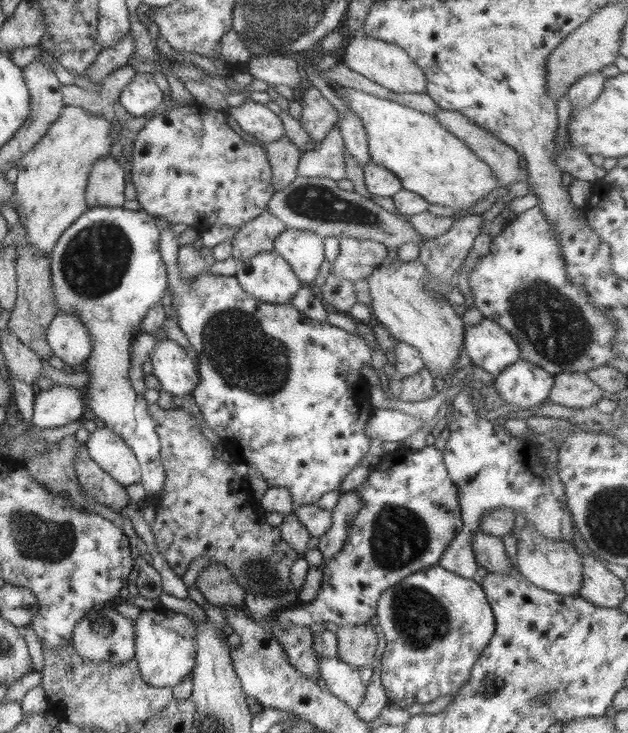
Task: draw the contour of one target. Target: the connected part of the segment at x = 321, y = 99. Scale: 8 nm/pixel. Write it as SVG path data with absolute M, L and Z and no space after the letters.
M310 86L300 95L302 95L301 125L310 134L312 144L318 146L339 120L336 106L314 86Z

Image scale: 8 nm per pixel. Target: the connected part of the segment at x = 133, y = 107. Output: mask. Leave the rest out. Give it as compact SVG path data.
M139 72L120 92L119 103L132 116L147 117L158 112L164 96L152 74Z

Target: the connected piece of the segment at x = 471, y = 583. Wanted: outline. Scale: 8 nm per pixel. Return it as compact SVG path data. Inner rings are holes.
M439 564L432 566L432 568L427 568L426 570L414 572L414 574L401 579L398 584L388 588L381 595L377 603L376 618L378 618L378 626L382 628L382 634L384 634L384 638L386 638L386 647L381 659L381 684L388 701L392 704L396 704L396 706L400 706L400 708L406 709L415 702L426 704L426 702L432 702L432 700L436 700L436 698L440 698L440 696L455 695L456 692L468 682L470 672L472 672L476 660L482 656L482 651L486 648L486 645L490 642L495 632L495 618L492 607L487 600L482 585L474 581L474 579L465 579L454 572L448 572L448 569L442 568Z

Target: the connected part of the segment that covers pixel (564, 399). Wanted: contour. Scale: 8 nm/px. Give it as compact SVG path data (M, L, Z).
M563 372L555 376L554 387L548 400L570 408L583 409L594 407L605 398L605 394L586 373Z

